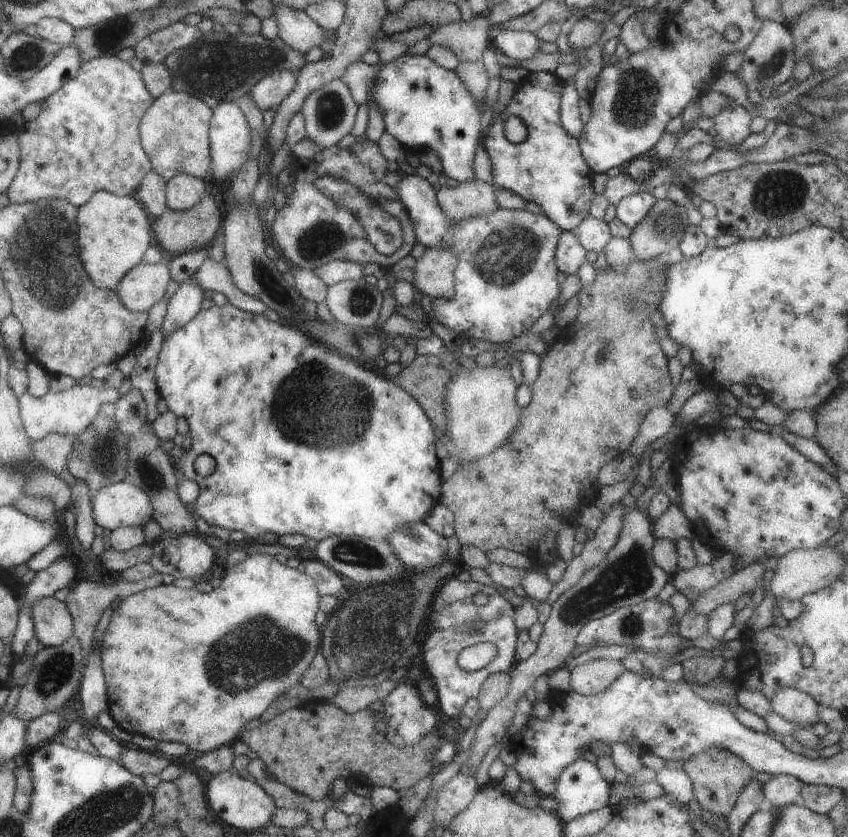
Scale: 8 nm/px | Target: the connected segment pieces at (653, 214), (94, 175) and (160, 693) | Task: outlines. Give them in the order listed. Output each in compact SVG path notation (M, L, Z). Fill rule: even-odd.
M669 198L658 199L630 234L635 258L646 262L666 255L680 244L688 225L685 206Z
M116 54L112 56L96 57L88 62L83 62L70 80L67 80L52 96L48 96L41 104L40 114L16 130L18 132L18 146L20 146L20 168L18 174L14 176L12 184L6 190L5 195L8 197L10 204L26 204L26 202L38 202L38 200L66 200L72 206L82 206L84 202L90 200L95 192L108 191L115 195L126 196L133 195L138 188L142 178L152 170L151 162L146 152L142 148L140 138L138 138L138 122L142 120L144 112L150 108L153 98L148 94L144 82L142 82L142 73L136 71L128 61L120 60Z
M248 554L246 560L226 569L222 582L212 592L202 593L195 587L185 589L161 583L155 588L148 588L136 594L126 596L115 604L111 620L104 632L101 652L101 665L105 676L108 699L107 709L117 726L134 735L142 735L156 741L180 742L186 744L190 753L204 754L216 750L224 744L233 745L242 737L243 726L264 714L275 698L301 682L308 673L308 666L319 651L322 627L316 625L316 612L319 609L320 596L314 580L306 573L281 564L274 555Z

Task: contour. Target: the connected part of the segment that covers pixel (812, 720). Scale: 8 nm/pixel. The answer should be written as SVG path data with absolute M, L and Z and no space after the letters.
M778 688L769 701L778 716L796 724L806 724L808 729L820 720L819 704L809 694L795 688Z

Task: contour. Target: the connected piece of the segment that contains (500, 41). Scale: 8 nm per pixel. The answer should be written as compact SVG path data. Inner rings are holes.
M499 30L492 37L492 46L514 60L530 60L540 52L540 39L530 31Z

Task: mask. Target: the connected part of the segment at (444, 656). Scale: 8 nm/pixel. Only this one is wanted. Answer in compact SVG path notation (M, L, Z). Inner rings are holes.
M459 577L447 581L431 605L426 638L420 648L419 659L423 670L436 684L436 700L440 710L447 716L460 714L467 700L476 697L486 682L486 678L494 672L511 672L516 662L514 652L517 648L517 630L514 624L515 606L504 599L495 586L484 585L476 581L462 582ZM474 594L486 594L490 600L484 606L476 606L472 601ZM431 626L431 630L429 628ZM480 642L490 642L496 646L496 656L484 668L466 671L457 664L458 654Z

